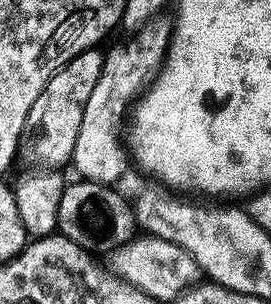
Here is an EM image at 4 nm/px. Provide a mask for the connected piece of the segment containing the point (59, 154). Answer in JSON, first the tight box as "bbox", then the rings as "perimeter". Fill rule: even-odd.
{"bbox":[24,46,105,169],"perimeter":[[[92,46],[72,57],[72,61],[68,61],[50,78],[48,85],[44,85],[40,97],[32,101],[32,109],[28,109],[26,118],[24,139],[25,142],[34,143],[34,155],[42,162],[39,164],[58,169],[63,166],[61,163],[66,165],[71,162],[84,116],[84,107],[105,65],[105,54],[98,50],[97,46]]]}

